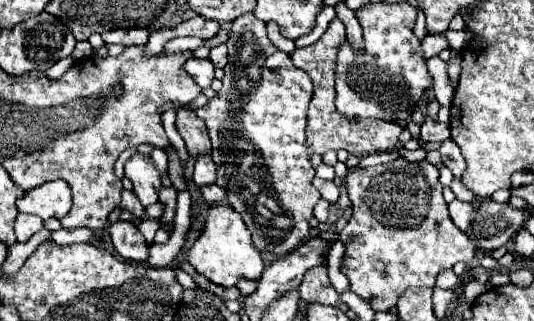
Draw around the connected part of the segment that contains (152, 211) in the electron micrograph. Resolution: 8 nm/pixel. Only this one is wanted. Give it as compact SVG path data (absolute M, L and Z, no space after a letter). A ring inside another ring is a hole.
M157 202L145 209L145 214L143 217L137 217L135 221L133 221L134 224L139 224L140 222L147 220L149 218L154 219L160 219L164 213L164 206ZM149 217L149 218L148 218Z

